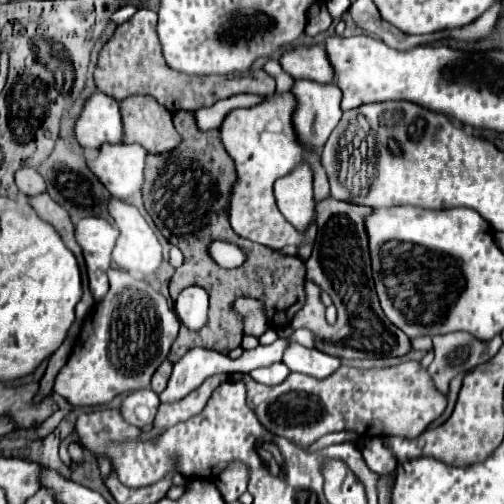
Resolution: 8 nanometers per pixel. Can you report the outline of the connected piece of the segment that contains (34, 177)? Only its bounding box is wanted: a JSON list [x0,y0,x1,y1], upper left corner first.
[16,169,44,195]

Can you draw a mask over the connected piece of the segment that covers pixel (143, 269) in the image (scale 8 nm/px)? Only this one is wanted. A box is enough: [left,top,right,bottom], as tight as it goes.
[108,199,162,273]

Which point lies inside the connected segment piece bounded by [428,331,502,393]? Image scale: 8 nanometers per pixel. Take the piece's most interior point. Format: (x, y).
(459, 351)

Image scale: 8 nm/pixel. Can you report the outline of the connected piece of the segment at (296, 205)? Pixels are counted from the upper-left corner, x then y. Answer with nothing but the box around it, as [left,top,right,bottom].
[274,163,314,231]

